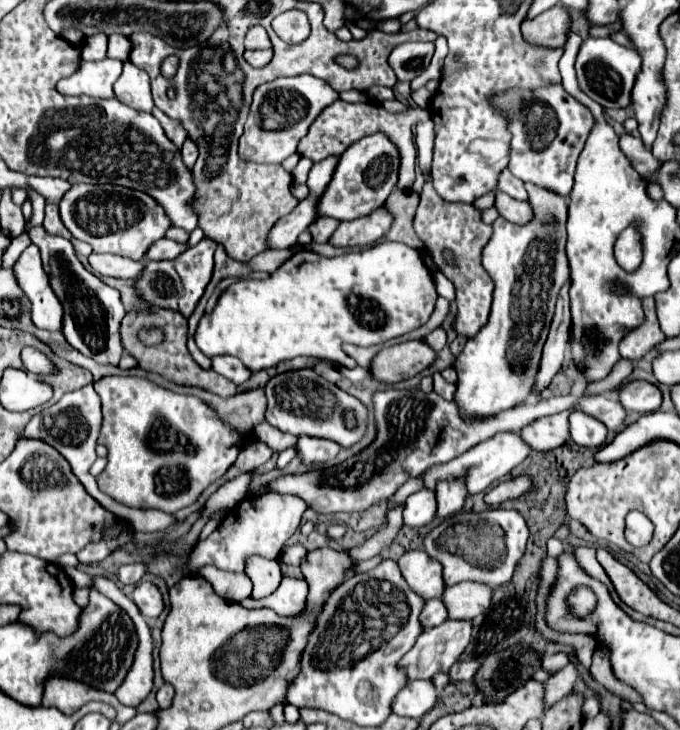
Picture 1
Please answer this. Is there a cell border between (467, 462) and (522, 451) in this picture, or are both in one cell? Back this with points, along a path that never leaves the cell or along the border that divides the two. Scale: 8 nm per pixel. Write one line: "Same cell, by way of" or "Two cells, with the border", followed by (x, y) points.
Same cell, by way of (468, 461)

